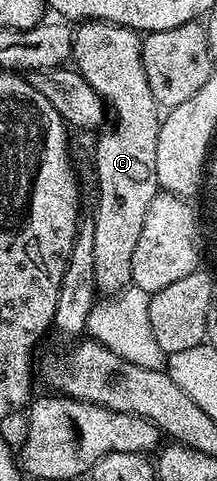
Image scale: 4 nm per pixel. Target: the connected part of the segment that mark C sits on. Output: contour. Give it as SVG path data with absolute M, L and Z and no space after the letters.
M82 22L75 27L72 35L71 65L84 77L86 84L94 88L111 117L112 114L116 117L116 123L112 127L109 125L96 142L96 214L91 215L94 224L94 280L97 291L104 296L113 295L132 285L134 247L138 244L138 235L142 233L142 223L146 221L150 200L161 193L158 180L158 132L162 114L146 80L140 55L141 45L142 38L137 31L113 22Z

